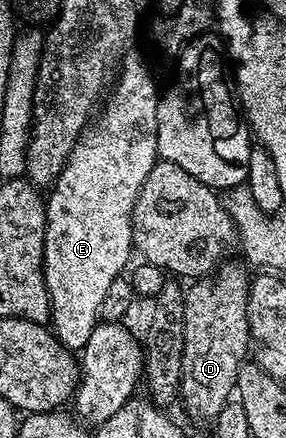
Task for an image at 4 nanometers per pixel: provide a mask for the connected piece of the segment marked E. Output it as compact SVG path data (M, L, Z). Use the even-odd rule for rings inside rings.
M133 52L125 53L114 85L88 129L80 135L72 154L46 198L47 230L44 233L44 287L48 290L50 329L73 352L83 351L90 332L98 325L102 300L114 280L125 273L128 257L133 257L132 213L158 155L158 104L162 94L156 91L152 70Z

